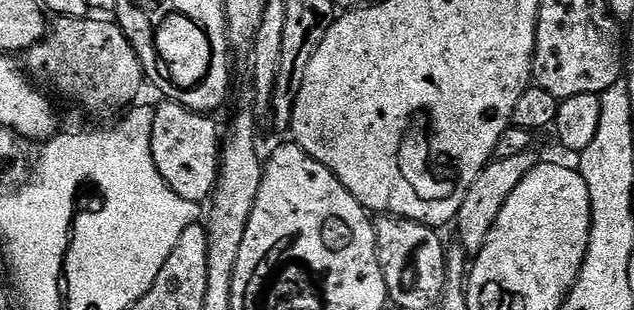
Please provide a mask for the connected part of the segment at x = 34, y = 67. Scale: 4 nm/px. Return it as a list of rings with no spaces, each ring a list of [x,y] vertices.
[[[61,16],[55,17],[53,19],[52,25],[47,29],[45,38],[34,45],[30,50],[25,51],[24,54],[24,66],[28,71],[31,79],[35,83],[41,84],[43,87],[51,86],[56,93],[62,98],[67,98],[70,102],[75,102],[78,106],[83,106],[90,114],[114,114],[119,110],[119,112],[125,111],[127,107],[135,101],[134,97],[142,90],[142,82],[144,83],[144,71],[140,60],[136,56],[136,52],[132,48],[132,44],[128,40],[128,36],[124,36],[124,32],[120,27],[118,27],[117,21],[114,20],[102,20],[106,22],[97,22],[97,17],[91,16],[88,18],[63,18]]]

